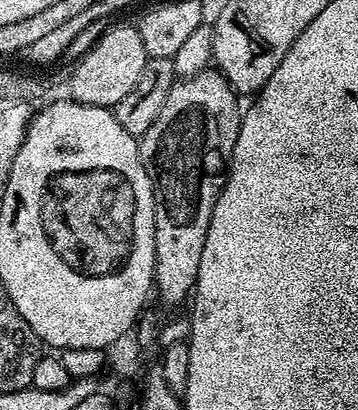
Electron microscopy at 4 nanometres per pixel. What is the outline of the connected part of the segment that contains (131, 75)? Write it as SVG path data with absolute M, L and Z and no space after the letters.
M135 23L132 24L116 24L109 26L104 33L98 38L97 42L83 57L75 61L76 69L72 72L72 92L70 92L71 99L78 101L80 104L86 106L98 106L99 108L115 109L118 102L122 102L122 98L126 98L126 94L130 94L130 90L134 90L135 84L138 83L138 78L142 78L142 70L146 70L146 62L150 59L146 46L142 43L142 34L139 27Z

